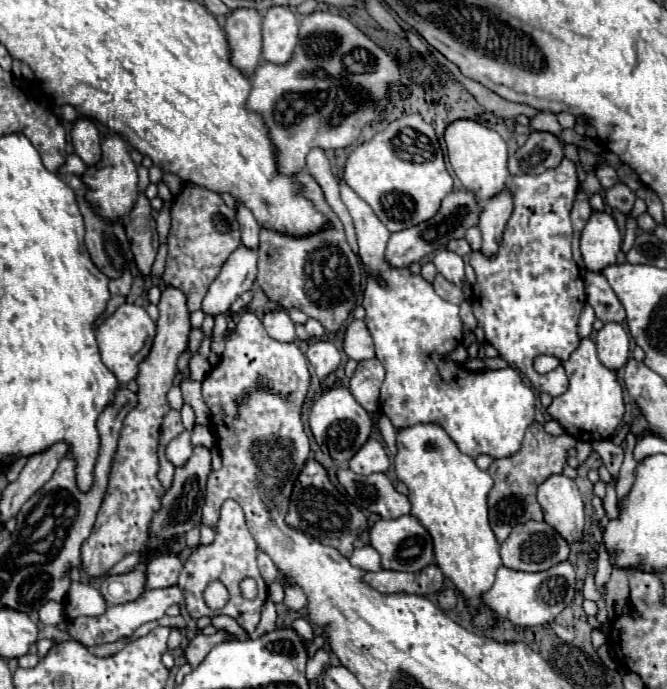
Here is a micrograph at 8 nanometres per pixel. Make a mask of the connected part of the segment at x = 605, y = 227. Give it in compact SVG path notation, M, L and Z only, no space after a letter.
M592 213L582 231L582 259L588 271L600 273L616 263L622 235L608 213Z

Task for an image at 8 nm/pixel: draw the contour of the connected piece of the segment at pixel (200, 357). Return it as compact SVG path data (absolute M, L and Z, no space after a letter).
M206 337L202 341L202 347L200 347L198 355L194 355L190 359L190 375L188 375L188 379L202 381L212 371L210 363L208 363L208 355L210 355L210 337Z

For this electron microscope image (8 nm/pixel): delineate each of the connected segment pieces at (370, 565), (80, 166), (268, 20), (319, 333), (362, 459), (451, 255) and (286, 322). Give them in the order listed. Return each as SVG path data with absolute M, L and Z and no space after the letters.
M366 545L362 549L354 549L352 551L350 563L354 567L362 567L366 571L378 571L380 569L380 555L370 545Z
M70 155L68 157L68 163L64 163L64 167L60 169L60 175L82 175L86 171L86 163L78 157L78 155Z
M270 7L262 23L262 57L270 63L286 63L298 39L298 19L288 7Z
M308 319L308 321L304 323L304 327L306 327L306 333L310 335L312 341L320 341L320 339L324 339L324 335L326 335L324 327L322 327L316 319Z
M370 437L368 443L348 461L348 467L358 475L372 475L372 473L386 473L390 467L390 459L386 455L384 445Z
M442 249L434 257L434 265L436 265L438 273L442 273L448 281L452 281L458 287L464 287L466 277L464 277L464 261L460 255L456 255L454 251Z
M270 311L262 317L262 323L274 341L280 341L280 343L294 343L296 341L294 323L290 321L286 311Z

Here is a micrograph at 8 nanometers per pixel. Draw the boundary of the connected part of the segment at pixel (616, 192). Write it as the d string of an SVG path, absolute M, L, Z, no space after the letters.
M616 183L606 189L606 203L610 205L610 208L618 209L620 213L624 213L626 217L632 213L636 198L635 192L630 191L624 183Z

